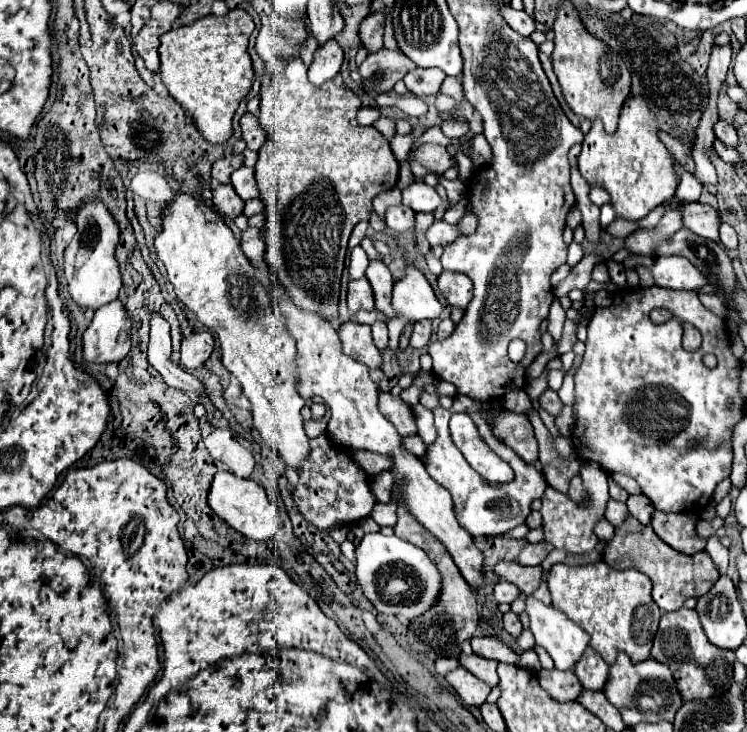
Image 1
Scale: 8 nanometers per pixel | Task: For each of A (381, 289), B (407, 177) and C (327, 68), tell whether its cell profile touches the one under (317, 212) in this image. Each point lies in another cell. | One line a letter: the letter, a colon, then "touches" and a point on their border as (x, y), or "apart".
A: apart
B: touches (398, 174)
C: touches (312, 83)

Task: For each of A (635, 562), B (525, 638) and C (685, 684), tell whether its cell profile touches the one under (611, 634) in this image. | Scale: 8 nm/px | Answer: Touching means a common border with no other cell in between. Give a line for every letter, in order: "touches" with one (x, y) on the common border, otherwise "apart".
A: touches (641, 573)
B: apart
C: touches (654, 635)

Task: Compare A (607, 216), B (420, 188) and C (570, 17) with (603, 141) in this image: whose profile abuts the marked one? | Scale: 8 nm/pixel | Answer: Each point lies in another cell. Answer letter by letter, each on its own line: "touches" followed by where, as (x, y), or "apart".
A: touches (613, 209)
B: apart
C: touches (617, 122)

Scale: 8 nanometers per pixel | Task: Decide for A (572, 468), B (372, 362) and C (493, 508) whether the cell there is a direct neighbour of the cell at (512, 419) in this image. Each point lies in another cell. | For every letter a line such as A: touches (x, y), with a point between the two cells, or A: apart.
A: touches (534, 435)
B: apart
C: touches (506, 445)

